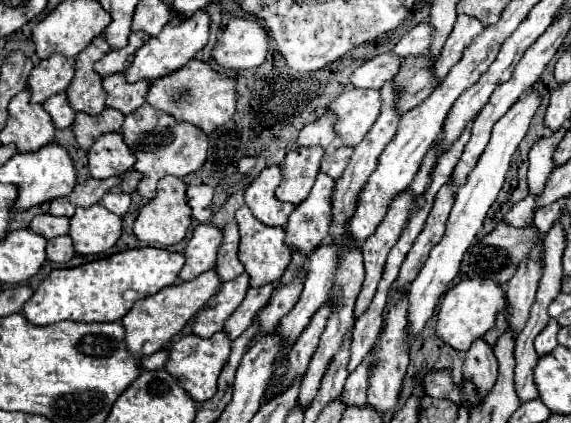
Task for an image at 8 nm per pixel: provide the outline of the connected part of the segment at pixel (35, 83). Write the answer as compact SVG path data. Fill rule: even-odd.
M56 53L48 59L42 59L30 73L30 99L32 103L44 103L50 95L66 91L76 73L74 59L66 59Z

